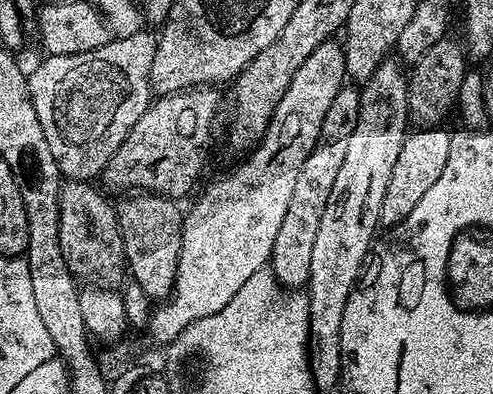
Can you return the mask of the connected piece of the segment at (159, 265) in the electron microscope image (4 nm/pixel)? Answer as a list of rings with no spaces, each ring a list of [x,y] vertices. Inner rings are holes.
[[[129,195],[124,198],[122,205],[116,206],[117,222],[123,239],[123,251],[125,252],[125,263],[128,276],[143,291],[147,291],[150,302],[161,303],[173,296],[173,284],[177,279],[177,268],[179,267],[179,251],[181,250],[181,223],[183,220],[183,209],[180,209],[176,200],[159,197],[156,195]]]

